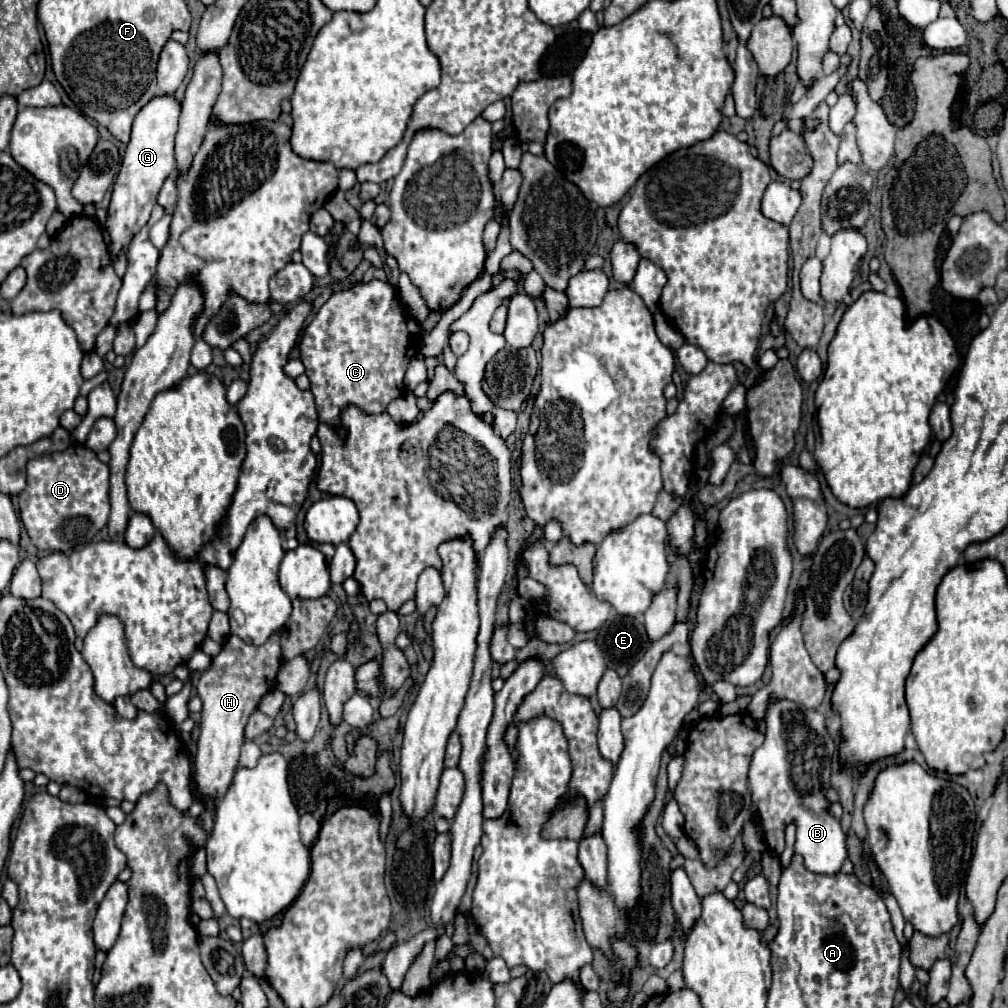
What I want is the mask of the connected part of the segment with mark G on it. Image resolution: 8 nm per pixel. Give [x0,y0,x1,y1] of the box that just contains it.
[104,95,180,257]

